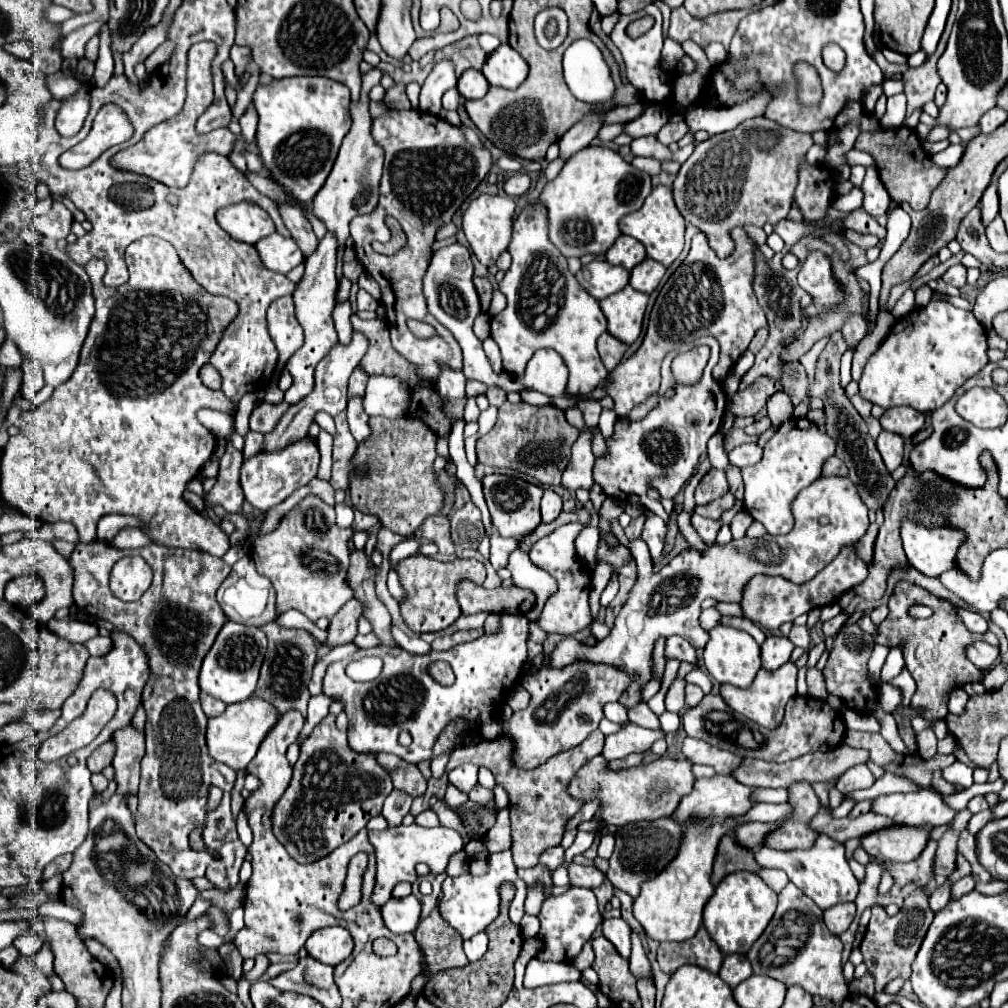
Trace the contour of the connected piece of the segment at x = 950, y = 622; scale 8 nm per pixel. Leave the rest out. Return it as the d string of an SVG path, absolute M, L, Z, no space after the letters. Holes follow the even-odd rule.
M898 583L894 595L890 597L890 613L888 617L878 625L878 635L876 643L894 647L898 643L904 643L904 659L906 659L906 669L914 677L918 691L912 697L912 707L926 707L924 717L926 719L938 719L948 715L948 699L950 693L958 687L962 687L968 681L982 681L984 673L974 667L966 655L964 647L972 645L976 639L982 639L991 645L999 645L998 638L991 631L986 631L984 635L974 635L970 633L962 621L958 621L953 607L947 600L940 599L912 583ZM920 602L923 604L936 604L934 607L934 617L930 619L912 619L908 615L908 604Z

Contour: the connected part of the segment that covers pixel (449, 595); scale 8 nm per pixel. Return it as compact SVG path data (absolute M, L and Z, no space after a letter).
M412 555L408 559L402 559L396 571L407 593L407 599L399 605L401 616L414 633L442 631L450 627L460 617L460 605L456 601L456 583L460 579L470 579L480 585L486 579L484 563L476 559L456 559L454 563L442 563L432 557Z

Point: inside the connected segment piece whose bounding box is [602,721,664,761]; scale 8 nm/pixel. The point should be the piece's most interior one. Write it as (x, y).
(630, 739)

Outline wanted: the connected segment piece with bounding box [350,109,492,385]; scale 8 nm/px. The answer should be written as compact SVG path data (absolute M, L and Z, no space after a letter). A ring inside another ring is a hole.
M388 109L382 117L374 119L372 137L376 145L380 145L386 153L380 197L372 213L358 215L350 221L350 237L354 239L356 255L366 273L372 275L382 289L382 305L386 309L386 321L394 349L412 365L416 365L416 373L418 377L422 377L422 381L434 385L442 373L442 365L450 367L452 371L462 371L462 351L454 335L426 309L422 295L422 277L426 273L426 265L430 263L430 245L436 231L452 219L466 197L486 177L492 167L492 157L488 149L470 147L460 127L452 127L436 115L428 115L416 109ZM388 215L392 215L406 233L406 245L392 257L380 255L372 249L372 241L390 241L390 229L384 223ZM408 319L418 319L432 325L436 329L436 335L418 339L408 329Z

